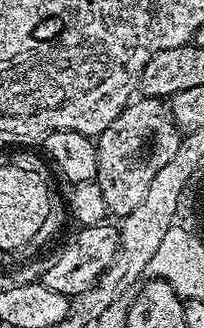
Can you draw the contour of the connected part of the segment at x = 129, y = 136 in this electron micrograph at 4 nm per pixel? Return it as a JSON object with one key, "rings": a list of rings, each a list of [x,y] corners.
{"rings":[[[129,102],[123,113],[114,120],[95,140],[97,171],[95,175],[98,189],[102,191],[108,215],[123,217],[130,214],[146,197],[150,181],[158,177],[158,169],[178,153],[182,135],[140,135],[140,107]]]}

